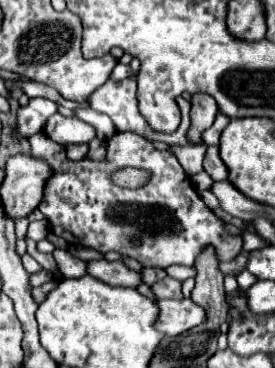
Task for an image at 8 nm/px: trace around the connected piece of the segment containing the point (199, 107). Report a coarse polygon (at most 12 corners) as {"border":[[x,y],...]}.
{"border":[[192,96],[190,144],[202,144],[202,132],[218,114],[208,96]]}

